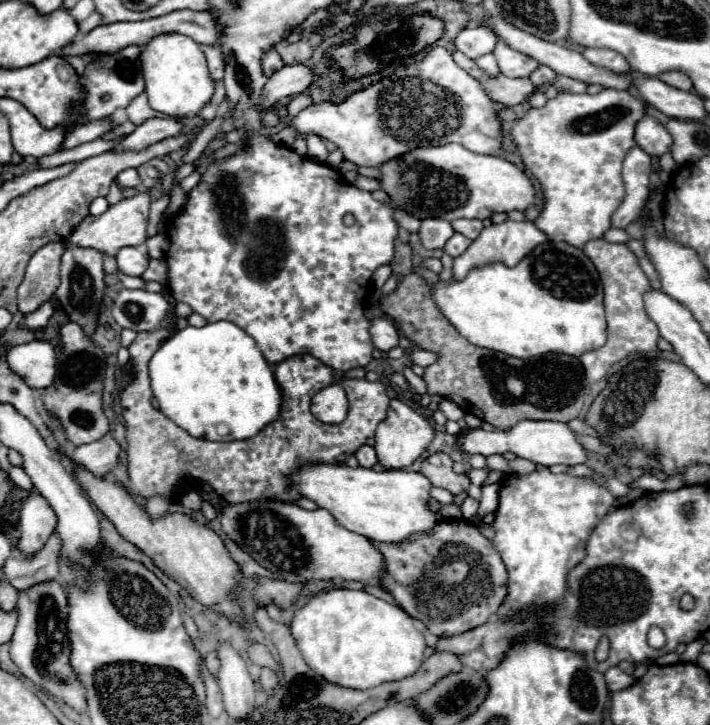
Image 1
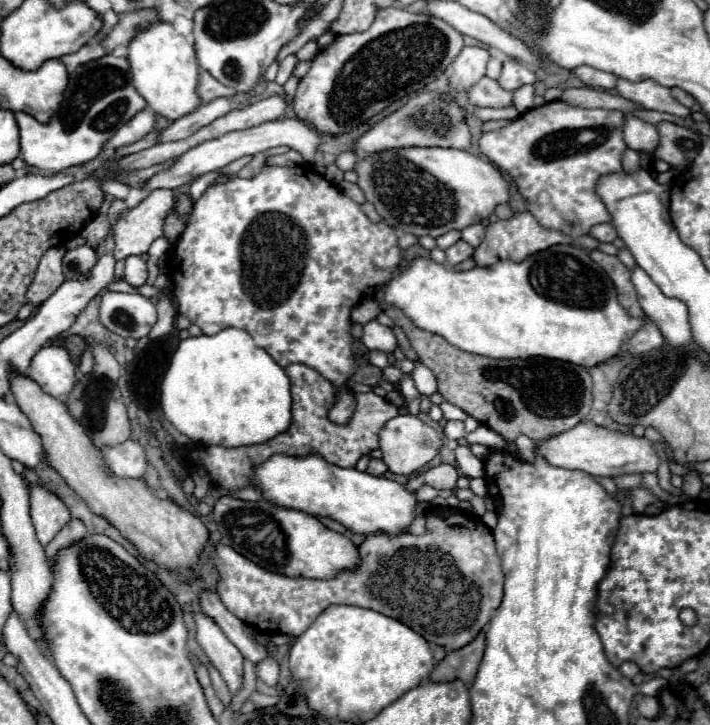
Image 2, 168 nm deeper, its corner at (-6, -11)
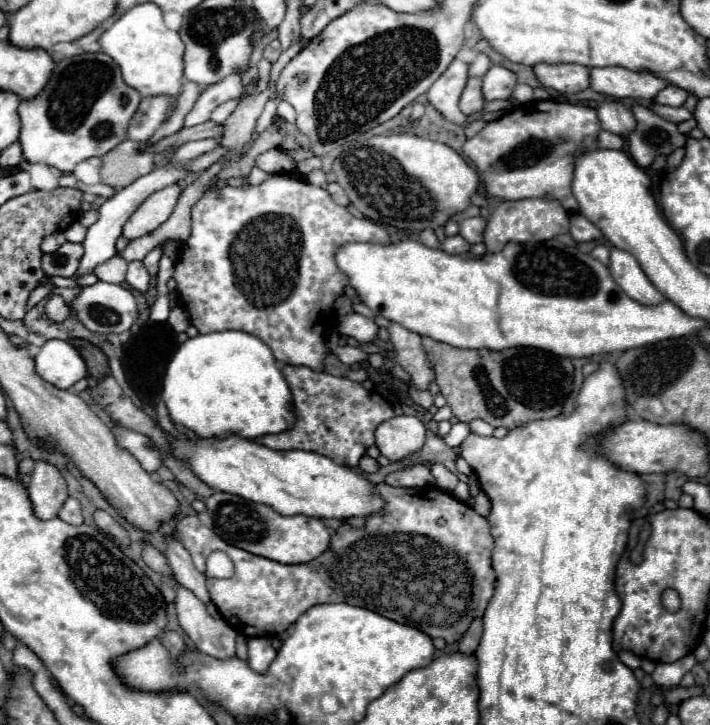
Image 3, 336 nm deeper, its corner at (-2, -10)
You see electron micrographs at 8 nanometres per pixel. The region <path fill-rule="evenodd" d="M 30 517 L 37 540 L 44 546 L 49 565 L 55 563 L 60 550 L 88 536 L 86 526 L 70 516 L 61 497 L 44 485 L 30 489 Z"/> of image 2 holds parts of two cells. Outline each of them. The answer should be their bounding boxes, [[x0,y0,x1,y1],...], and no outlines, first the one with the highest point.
[[30,485,72,546],[44,518,88,565]]

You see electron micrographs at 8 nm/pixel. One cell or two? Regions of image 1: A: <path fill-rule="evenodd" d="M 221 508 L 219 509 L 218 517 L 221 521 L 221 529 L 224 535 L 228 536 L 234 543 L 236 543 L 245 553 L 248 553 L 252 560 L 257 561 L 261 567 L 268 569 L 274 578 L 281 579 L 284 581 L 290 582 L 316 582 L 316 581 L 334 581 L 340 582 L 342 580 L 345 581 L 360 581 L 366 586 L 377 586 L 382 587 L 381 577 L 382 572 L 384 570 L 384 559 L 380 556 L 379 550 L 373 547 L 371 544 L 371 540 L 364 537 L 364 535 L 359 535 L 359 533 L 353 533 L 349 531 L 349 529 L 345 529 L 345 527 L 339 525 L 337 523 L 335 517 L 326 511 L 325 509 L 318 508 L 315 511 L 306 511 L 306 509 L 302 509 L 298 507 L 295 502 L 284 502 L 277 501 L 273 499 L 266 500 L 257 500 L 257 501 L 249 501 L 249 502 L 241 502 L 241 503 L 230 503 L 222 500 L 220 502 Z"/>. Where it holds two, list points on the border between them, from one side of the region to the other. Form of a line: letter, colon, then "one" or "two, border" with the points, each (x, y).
A: one

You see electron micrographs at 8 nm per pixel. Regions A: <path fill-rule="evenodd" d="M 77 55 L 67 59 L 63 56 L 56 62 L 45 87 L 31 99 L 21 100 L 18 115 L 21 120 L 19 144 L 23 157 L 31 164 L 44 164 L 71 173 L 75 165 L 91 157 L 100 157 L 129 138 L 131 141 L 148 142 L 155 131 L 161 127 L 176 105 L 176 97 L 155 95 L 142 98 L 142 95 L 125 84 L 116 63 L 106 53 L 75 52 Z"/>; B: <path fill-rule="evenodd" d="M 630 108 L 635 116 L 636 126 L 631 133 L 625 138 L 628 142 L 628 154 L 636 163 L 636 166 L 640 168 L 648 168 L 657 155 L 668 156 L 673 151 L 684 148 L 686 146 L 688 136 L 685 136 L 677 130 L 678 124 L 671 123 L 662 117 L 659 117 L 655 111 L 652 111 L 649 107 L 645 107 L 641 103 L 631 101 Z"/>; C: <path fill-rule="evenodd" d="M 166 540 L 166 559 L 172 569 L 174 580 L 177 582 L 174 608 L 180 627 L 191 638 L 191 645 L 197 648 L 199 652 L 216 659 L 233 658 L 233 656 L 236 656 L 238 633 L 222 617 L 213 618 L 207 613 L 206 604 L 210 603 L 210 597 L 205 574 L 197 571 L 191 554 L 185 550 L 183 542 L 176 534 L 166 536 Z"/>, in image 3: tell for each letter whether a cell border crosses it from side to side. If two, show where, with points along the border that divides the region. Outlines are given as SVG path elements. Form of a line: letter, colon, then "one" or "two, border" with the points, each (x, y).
A: two, border (142, 98), (129, 120), (126, 133), (128, 137)
B: one
C: two, border (177, 583), (188, 588), (205, 604)

